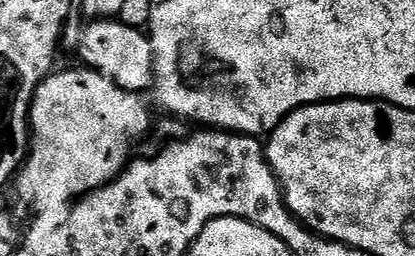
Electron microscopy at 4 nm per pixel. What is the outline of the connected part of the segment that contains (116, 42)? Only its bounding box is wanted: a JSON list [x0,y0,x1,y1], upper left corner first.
[78,19,154,92]

